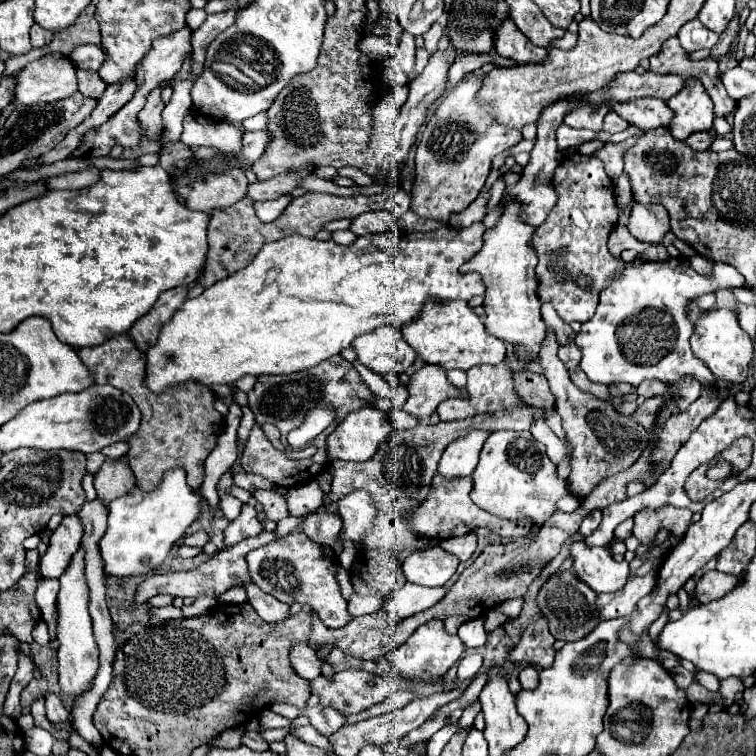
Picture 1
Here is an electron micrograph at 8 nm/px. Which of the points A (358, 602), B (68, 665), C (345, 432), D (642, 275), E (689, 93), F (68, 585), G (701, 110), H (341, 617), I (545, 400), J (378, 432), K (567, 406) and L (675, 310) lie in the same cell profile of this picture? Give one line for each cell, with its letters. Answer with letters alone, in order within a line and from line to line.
A
B F
C J
D L
E G
H
I
K

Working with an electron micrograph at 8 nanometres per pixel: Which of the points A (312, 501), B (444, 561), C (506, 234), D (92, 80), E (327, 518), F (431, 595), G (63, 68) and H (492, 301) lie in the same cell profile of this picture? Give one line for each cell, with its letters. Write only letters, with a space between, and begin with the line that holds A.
A
B
C H
D
E
F
G

